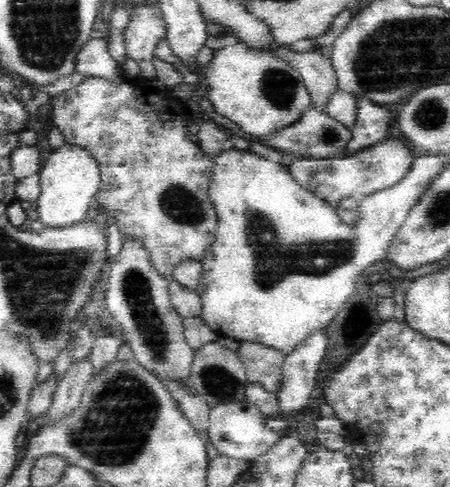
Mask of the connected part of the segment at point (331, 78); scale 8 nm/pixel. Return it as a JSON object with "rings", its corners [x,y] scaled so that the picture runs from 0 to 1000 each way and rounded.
{"rings":[[[713,101],[642,113],[642,133],[658,140],[671,154],[680,183],[693,197],[693,214],[702,224],[720,228],[733,197],[753,181],[751,154],[738,133],[738,113],[722,111]]]}

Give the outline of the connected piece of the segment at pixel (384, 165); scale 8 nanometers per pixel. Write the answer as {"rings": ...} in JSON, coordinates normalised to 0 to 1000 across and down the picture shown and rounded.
{"rings":[[[867,285],[840,296],[796,306],[767,320],[711,326],[676,324],[644,335],[638,351],[649,366],[733,423],[753,425],[764,407],[796,407],[853,390],[884,378],[913,349],[911,306],[887,285]]]}

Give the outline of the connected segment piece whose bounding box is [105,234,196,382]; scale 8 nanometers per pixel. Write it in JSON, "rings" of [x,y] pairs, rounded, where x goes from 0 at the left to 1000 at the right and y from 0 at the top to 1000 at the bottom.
{"rings":[[[280,480],[269,497],[267,517],[247,534],[244,542],[242,585],[233,612],[240,641],[276,674],[276,682],[284,688],[284,706],[316,754],[349,768],[349,774],[358,778],[387,774],[391,780],[418,784],[436,721],[413,702],[407,653],[382,624],[373,587],[378,587],[378,571],[347,556],[333,515],[320,503],[320,495],[302,491],[298,483]]]}

